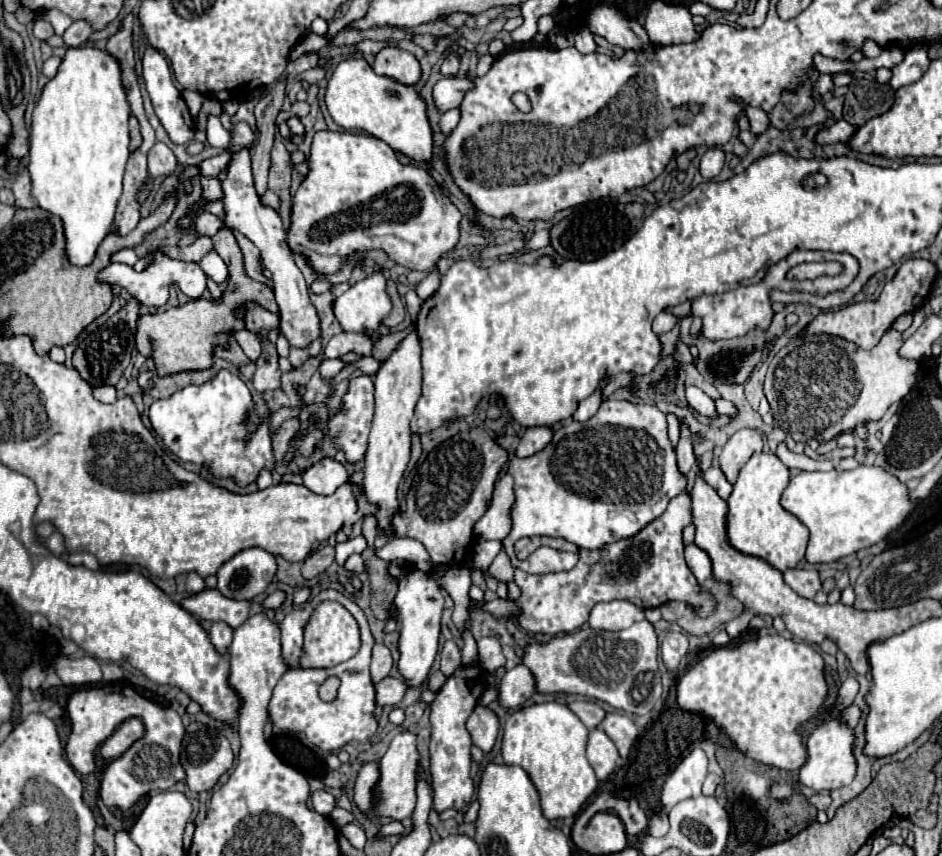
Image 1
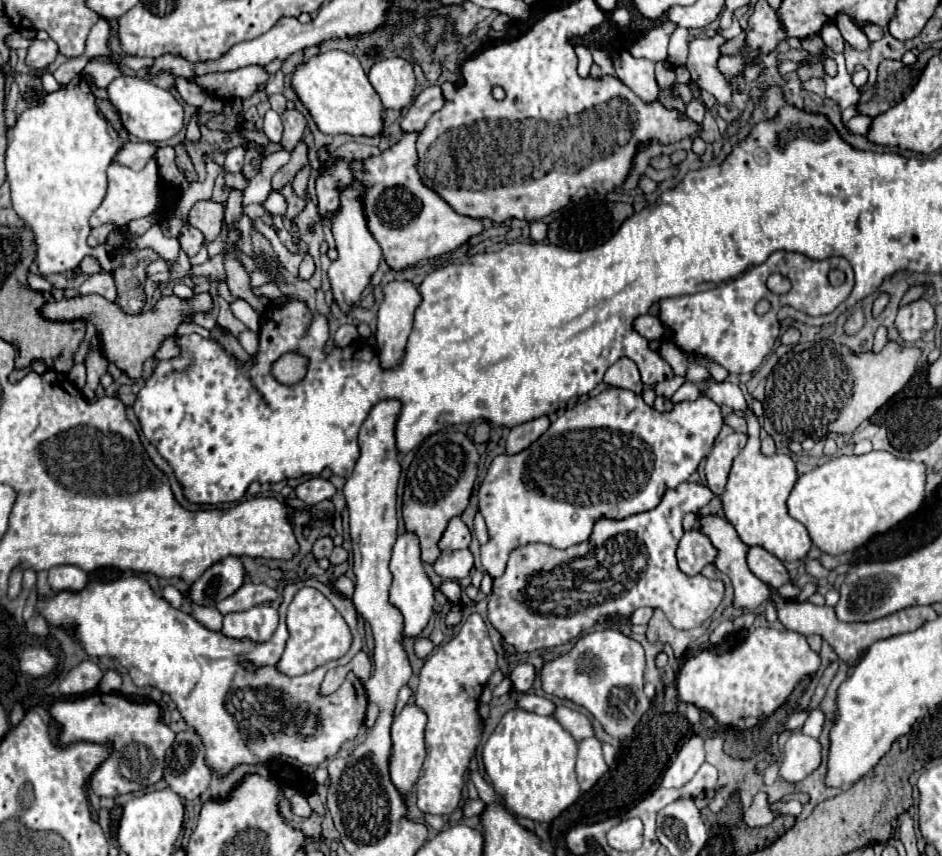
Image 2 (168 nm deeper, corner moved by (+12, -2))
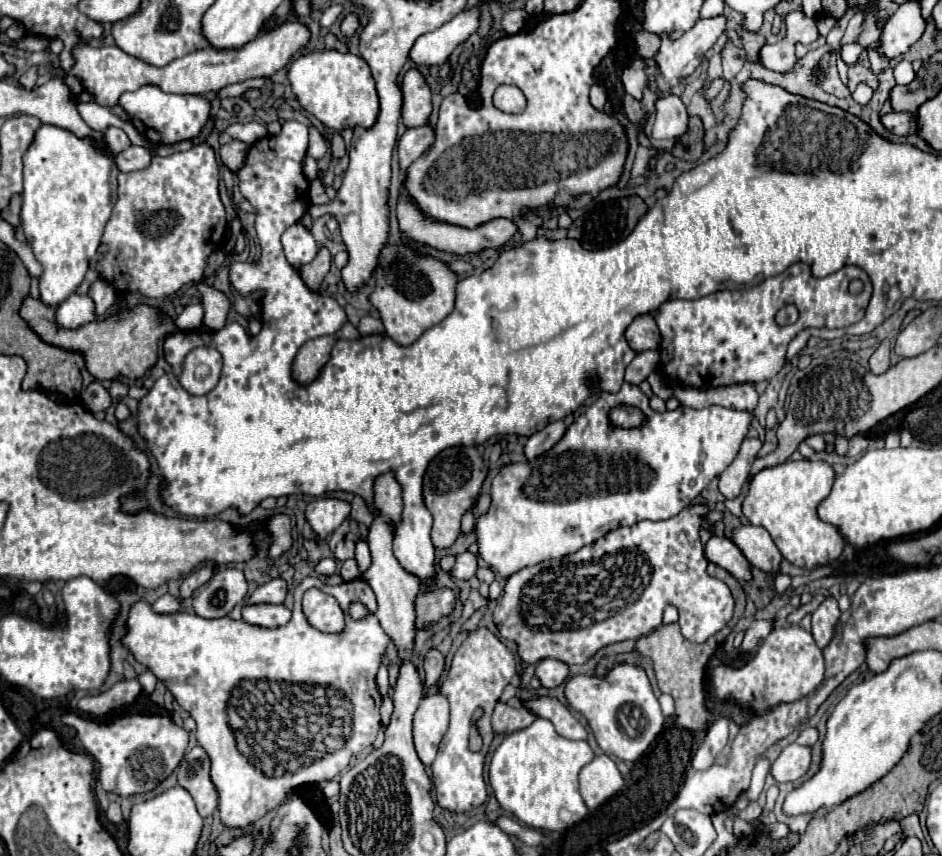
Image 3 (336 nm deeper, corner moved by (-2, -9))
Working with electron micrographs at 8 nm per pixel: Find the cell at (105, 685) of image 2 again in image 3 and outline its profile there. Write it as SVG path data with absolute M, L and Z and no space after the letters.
M146 670L139 677L139 682L141 683L142 690L147 694L152 693L155 690L156 683L158 682L157 677L150 671Z

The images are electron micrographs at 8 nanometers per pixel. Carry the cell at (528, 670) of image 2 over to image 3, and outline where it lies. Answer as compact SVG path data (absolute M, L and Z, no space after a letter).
M543 659L543 661L539 661L535 675L539 677L543 687L551 689L551 687L565 683L565 679L569 677L569 665L565 665L559 659Z

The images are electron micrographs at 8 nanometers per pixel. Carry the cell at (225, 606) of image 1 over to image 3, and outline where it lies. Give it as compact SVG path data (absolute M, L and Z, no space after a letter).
M277 577L277 579L267 581L265 585L259 585L255 589L255 593L249 597L247 605L253 605L253 603L283 603L285 595L287 595L287 581Z

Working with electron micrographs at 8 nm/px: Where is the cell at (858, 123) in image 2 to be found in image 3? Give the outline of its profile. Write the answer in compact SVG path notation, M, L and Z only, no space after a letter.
M887 113L881 117L881 123L895 135L917 133L917 115L915 113Z

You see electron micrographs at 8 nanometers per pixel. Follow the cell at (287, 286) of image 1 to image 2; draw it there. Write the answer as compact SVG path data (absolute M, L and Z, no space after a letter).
M238 145L232 148L232 150L227 154L224 162L225 172L237 173L241 172L244 166L246 150L243 146Z

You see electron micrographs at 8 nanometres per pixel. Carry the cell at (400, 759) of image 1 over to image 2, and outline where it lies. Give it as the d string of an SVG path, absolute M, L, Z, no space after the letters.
M407 704L391 724L393 748L389 756L389 774L401 796L411 792L425 760L425 720L425 714L415 704Z

